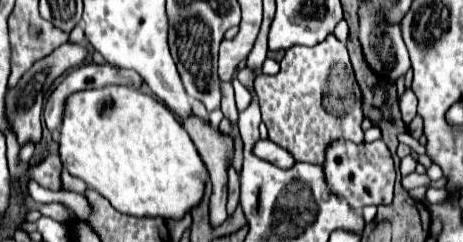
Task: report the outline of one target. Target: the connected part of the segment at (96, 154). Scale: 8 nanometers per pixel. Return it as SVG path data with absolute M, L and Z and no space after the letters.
M110 85L72 93L64 103L58 143L64 169L68 169L70 175L82 179L90 189L98 191L120 213L134 217L150 215L182 219L184 213L198 205L204 195L204 181L208 179L208 173L190 135L178 123L178 119L174 119L174 113L166 111L164 103L138 89Z

